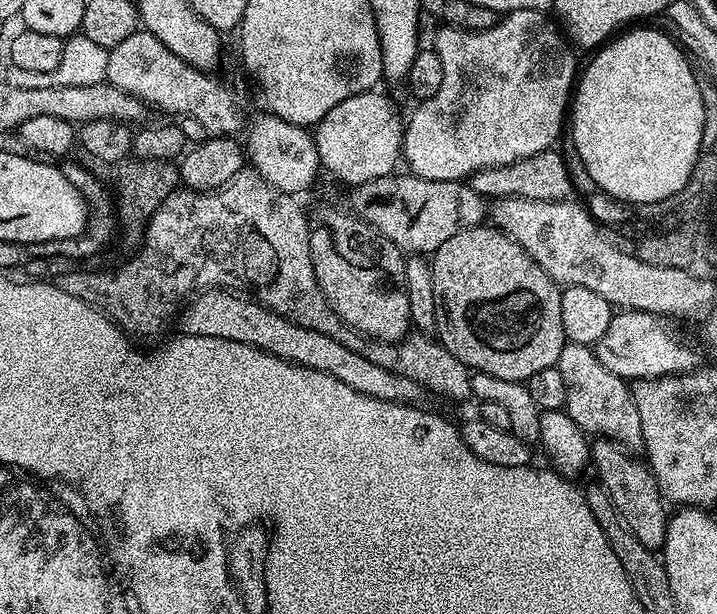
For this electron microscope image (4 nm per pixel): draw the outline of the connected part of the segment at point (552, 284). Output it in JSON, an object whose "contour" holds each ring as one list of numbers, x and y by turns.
{"contour":[[495,226,472,227,454,234,452,238,443,242,442,246,438,246,436,252,431,253,430,263,434,278,435,335,438,337,440,345,446,350,450,350,450,354,454,354,454,358,458,358,458,362,462,362,473,373,485,372,494,378,506,378,521,382,527,382,530,374,538,374,538,370,555,368,566,343,566,337,562,330,562,298,560,297,562,288,555,280,548,277,546,270,542,270,542,266,538,266,538,262,534,262,534,258,530,258,530,254,526,254,526,250,522,250,522,246,518,246,518,242,514,242,506,233,501,232]]}

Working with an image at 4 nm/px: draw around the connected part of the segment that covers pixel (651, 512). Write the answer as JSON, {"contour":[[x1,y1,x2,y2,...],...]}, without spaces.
{"contour":[[597,437,589,447,589,457,598,472,599,485,614,502,615,509,626,522,627,528,638,542,652,551,659,551,665,542,668,529,668,510,666,502,657,486,651,469,637,457,626,452,620,445,604,437]]}

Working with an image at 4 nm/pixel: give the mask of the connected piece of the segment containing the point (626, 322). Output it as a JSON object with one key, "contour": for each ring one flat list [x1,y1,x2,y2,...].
{"contour":[[617,311,606,334,602,334,602,338,598,338,594,346,598,362,602,362,602,366,606,366,610,374,618,374,629,382,653,380,659,376,677,376,701,367,701,349,696,349,692,344,683,344,679,334,668,324,671,323,665,317,651,312]]}

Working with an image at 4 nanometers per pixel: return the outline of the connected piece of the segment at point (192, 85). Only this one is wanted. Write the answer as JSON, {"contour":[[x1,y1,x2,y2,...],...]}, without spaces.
{"contour":[[143,30,130,34,126,42,118,42,108,54,107,83,134,94,145,105,152,107,153,104,164,112,177,112,180,118,198,118,213,136,232,136,240,127,240,131,245,127,246,119,240,113,235,94,218,77,182,62,182,58,162,46,154,34]]}

